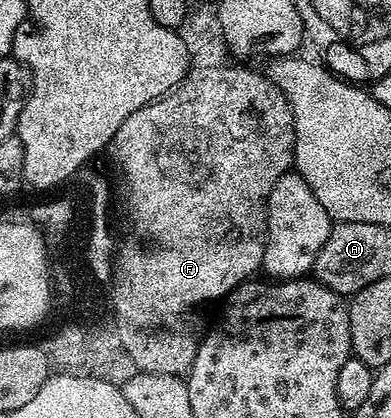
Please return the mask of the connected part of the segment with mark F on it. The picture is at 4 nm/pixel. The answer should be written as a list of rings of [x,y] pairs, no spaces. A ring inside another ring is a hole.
[[[225,63],[216,67],[192,67],[189,68],[188,74],[177,83],[176,88],[170,90],[164,97],[160,97],[156,101],[151,101],[149,105],[138,107],[138,111],[134,111],[134,115],[130,115],[122,123],[122,127],[118,127],[118,131],[112,136],[112,144],[110,146],[110,154],[112,153],[112,161],[116,164],[116,169],[120,172],[120,177],[124,180],[124,193],[128,196],[128,209],[132,212],[132,221],[136,224],[136,229],[144,237],[149,237],[150,240],[156,241],[156,249],[144,249],[141,253],[128,253],[121,259],[120,263],[115,266],[114,271],[118,275],[118,283],[115,287],[115,301],[116,310],[119,310],[119,324],[120,333],[123,334],[124,345],[127,345],[128,352],[132,357],[136,358],[139,365],[143,365],[150,373],[157,373],[158,375],[170,375],[179,377],[187,374],[188,368],[194,363],[194,355],[198,351],[201,338],[206,332],[206,324],[204,320],[208,317],[208,309],[204,305],[212,305],[215,301],[223,299],[227,293],[232,293],[240,284],[243,283],[244,277],[248,277],[251,273],[260,273],[264,264],[264,238],[268,236],[268,200],[270,199],[270,191],[274,191],[274,183],[278,183],[278,179],[284,173],[289,172],[294,165],[294,154],[296,151],[296,120],[292,114],[290,103],[286,99],[286,95],[281,91],[273,81],[269,79],[263,72],[255,73],[252,69],[239,69],[238,66],[232,63]]]

